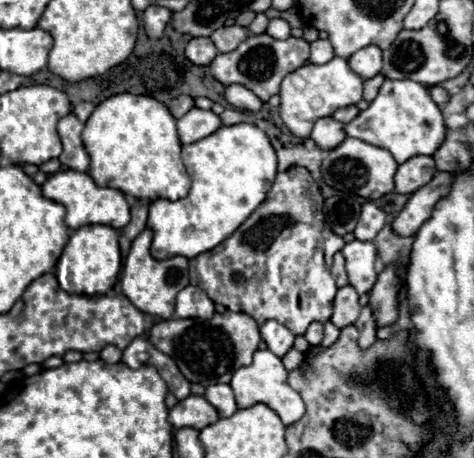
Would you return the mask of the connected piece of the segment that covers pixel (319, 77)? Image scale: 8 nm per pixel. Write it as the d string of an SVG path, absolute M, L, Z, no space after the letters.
M332 58L330 62L316 66L316 64L304 64L296 72L288 74L282 80L280 88L280 118L286 124L286 128L298 136L298 138L308 138L312 132L312 126L318 118L332 116L338 108L358 104L362 100L362 84L360 76L356 76L344 58Z

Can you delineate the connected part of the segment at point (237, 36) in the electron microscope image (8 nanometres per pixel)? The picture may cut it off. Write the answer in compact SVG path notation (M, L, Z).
M224 26L220 30L216 30L212 36L212 42L216 44L218 52L232 52L238 48L240 42L244 42L248 38L248 30L244 26Z

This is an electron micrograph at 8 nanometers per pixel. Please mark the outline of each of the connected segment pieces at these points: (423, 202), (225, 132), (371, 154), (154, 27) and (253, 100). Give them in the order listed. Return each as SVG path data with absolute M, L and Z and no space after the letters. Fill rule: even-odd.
M436 172L436 176L422 188L418 188L408 202L402 206L402 210L394 216L392 220L392 230L398 236L414 236L416 228L420 228L420 224L424 220L428 220L436 200L440 200L440 196L448 194L448 188L452 184L452 174L448 172Z
M254 124L222 126L214 134L182 146L182 162L188 162L192 178L190 194L170 202L158 198L148 210L148 228L152 230L152 258L166 260L174 256L196 258L224 242L264 200L276 178L276 152L268 136Z
M346 138L340 146L330 150L322 160L324 182L338 192L354 192L366 200L378 200L394 190L394 172L398 164L384 148L376 148L358 138Z
M148 6L144 10L144 28L148 32L150 38L160 38L164 34L164 28L166 24L170 22L170 16L172 12L168 8L162 8L162 6Z
M242 84L226 86L224 96L238 110L252 110L254 112L254 110L260 110L260 106L262 106L262 100L254 92L250 92L248 88L244 88Z

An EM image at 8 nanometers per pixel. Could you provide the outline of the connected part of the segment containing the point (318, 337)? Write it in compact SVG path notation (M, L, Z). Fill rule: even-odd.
M312 322L308 326L308 332L304 334L304 338L308 340L310 346L318 346L322 342L322 338L324 338L324 324L322 322Z

